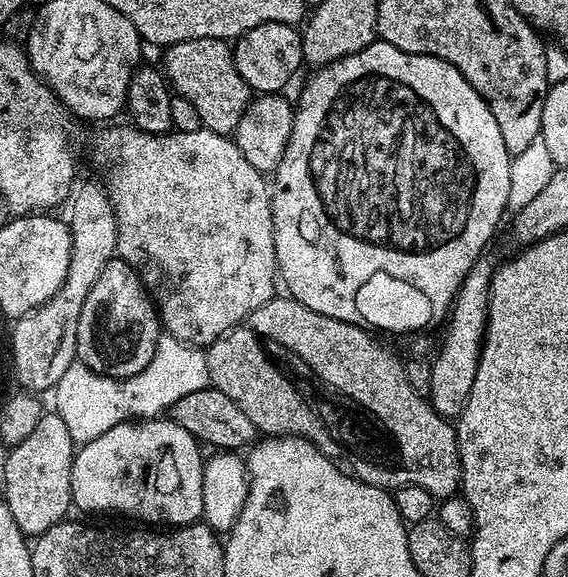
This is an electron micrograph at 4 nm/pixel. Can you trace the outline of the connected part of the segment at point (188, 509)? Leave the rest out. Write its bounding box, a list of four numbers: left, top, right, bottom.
[70,420,204,528]

